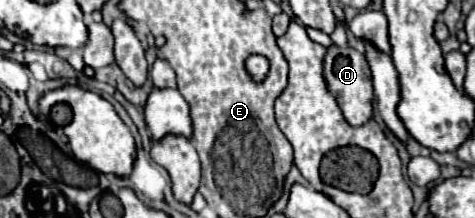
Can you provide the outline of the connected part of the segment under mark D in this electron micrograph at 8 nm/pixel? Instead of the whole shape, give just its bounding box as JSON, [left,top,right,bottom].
[323,45,373,125]

